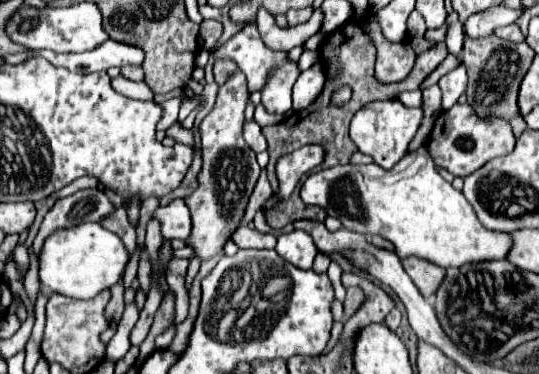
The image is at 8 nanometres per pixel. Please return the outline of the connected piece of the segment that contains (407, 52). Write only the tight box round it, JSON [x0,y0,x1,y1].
[364,16,416,84]

